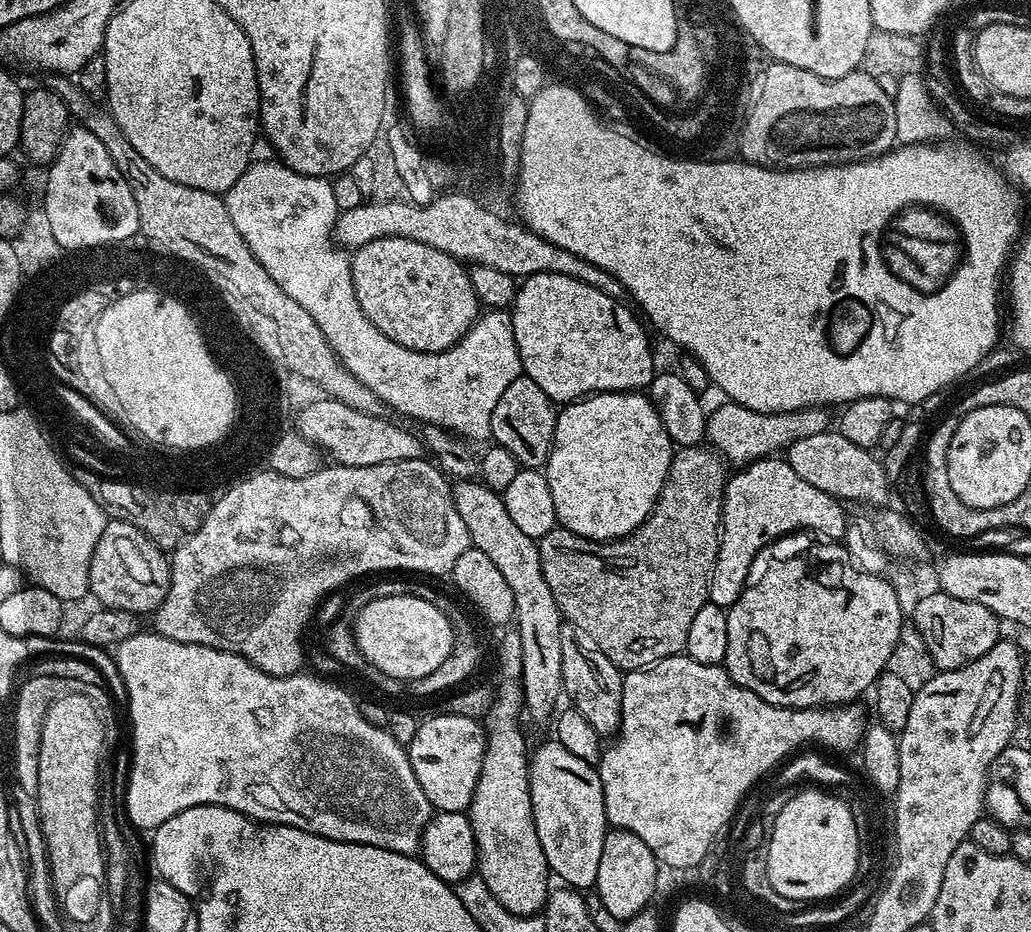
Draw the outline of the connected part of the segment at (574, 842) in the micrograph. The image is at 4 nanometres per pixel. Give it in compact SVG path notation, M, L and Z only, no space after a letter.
M549 742L535 749L528 770L528 793L532 795L532 817L546 854L551 875L567 887L591 889L598 878L598 862L602 862L602 846L610 831L604 809L604 787L599 771L582 758L574 758L570 750Z

